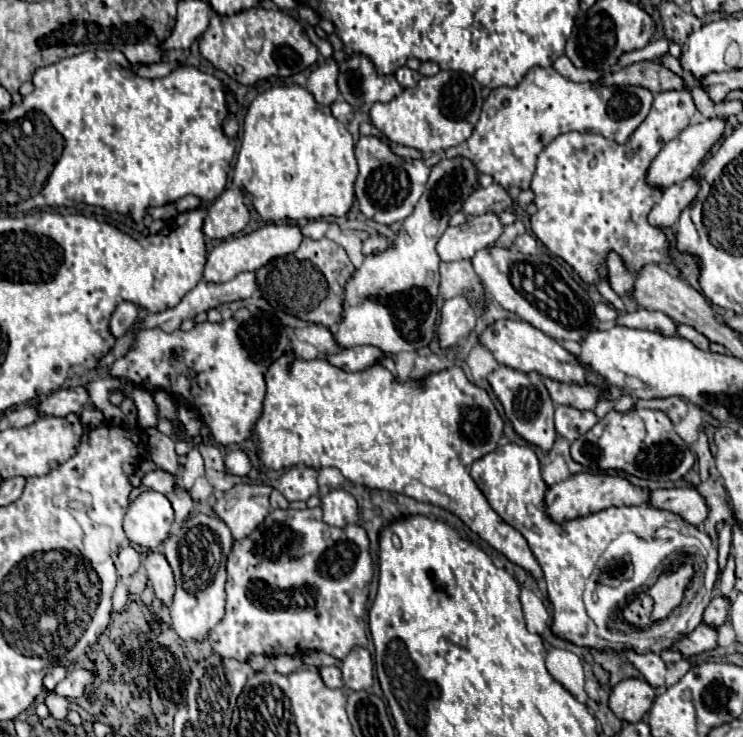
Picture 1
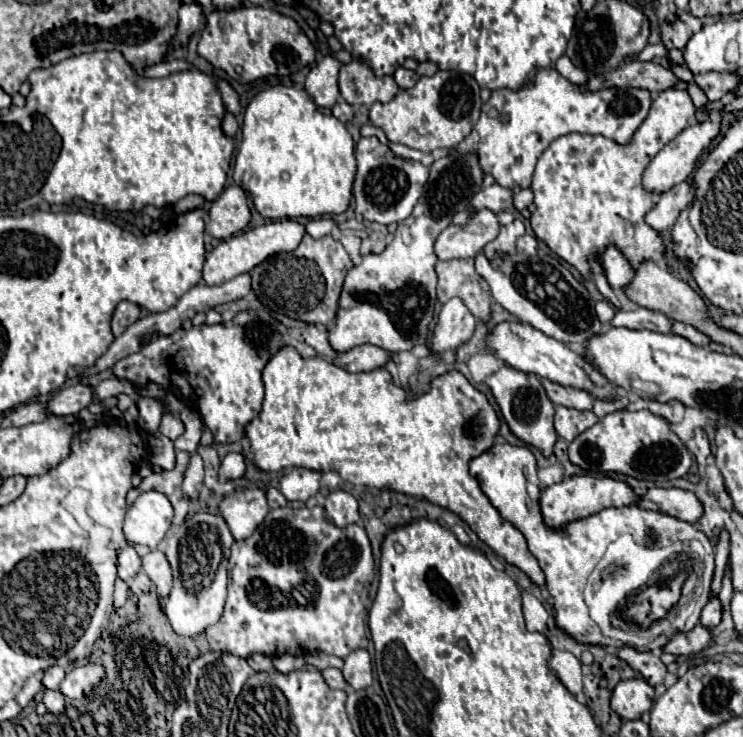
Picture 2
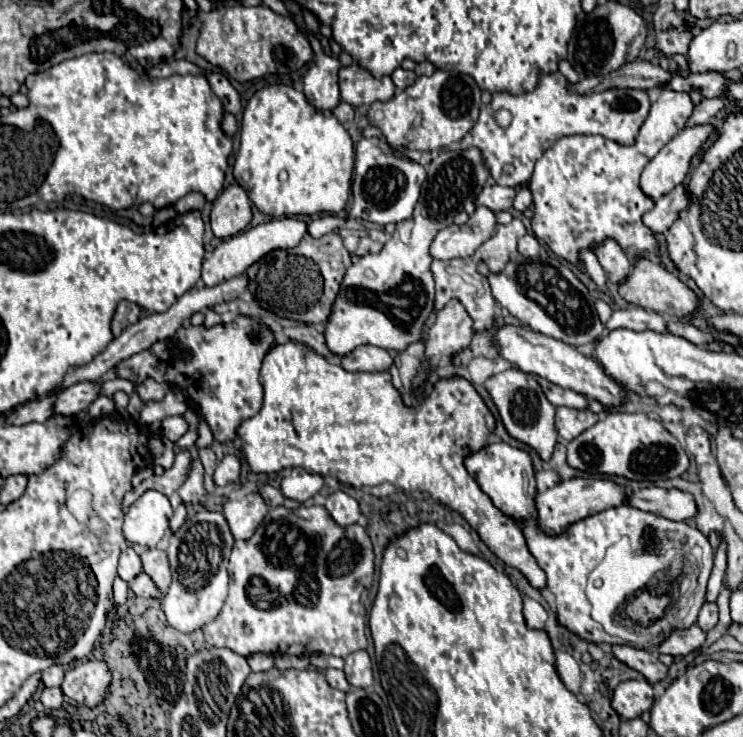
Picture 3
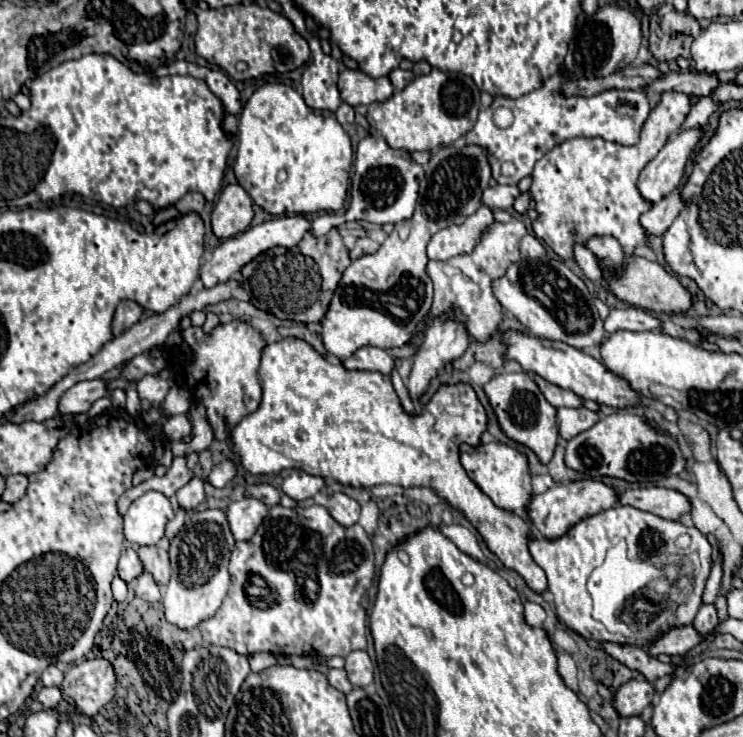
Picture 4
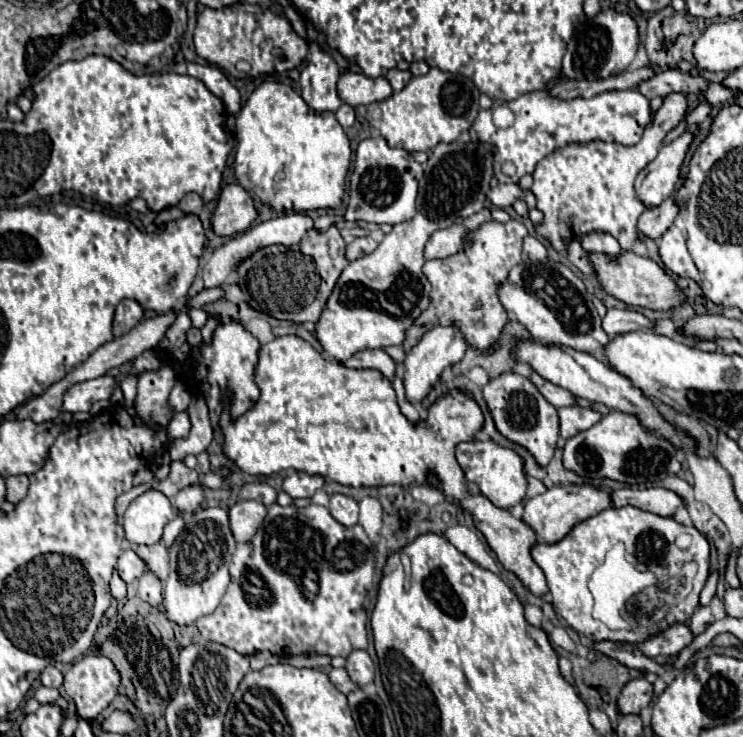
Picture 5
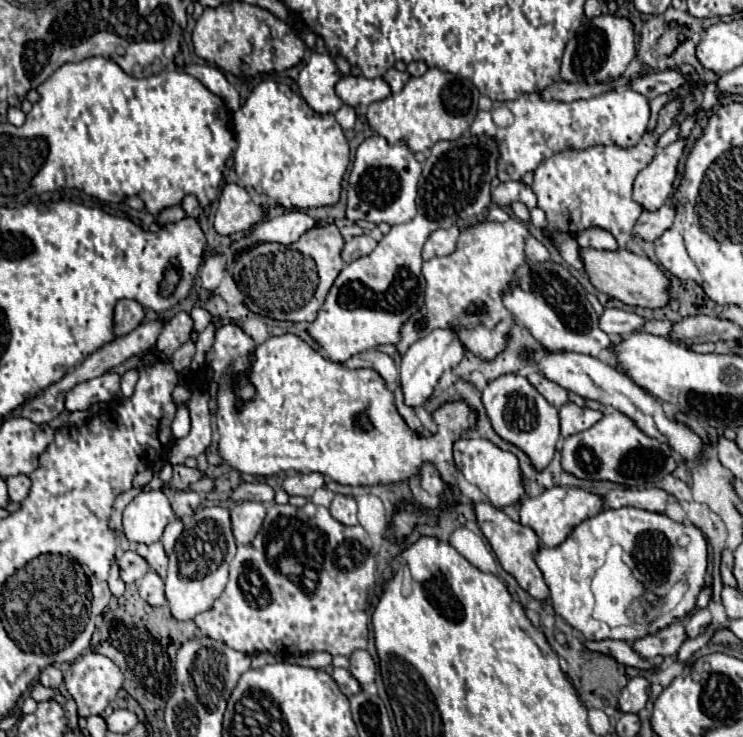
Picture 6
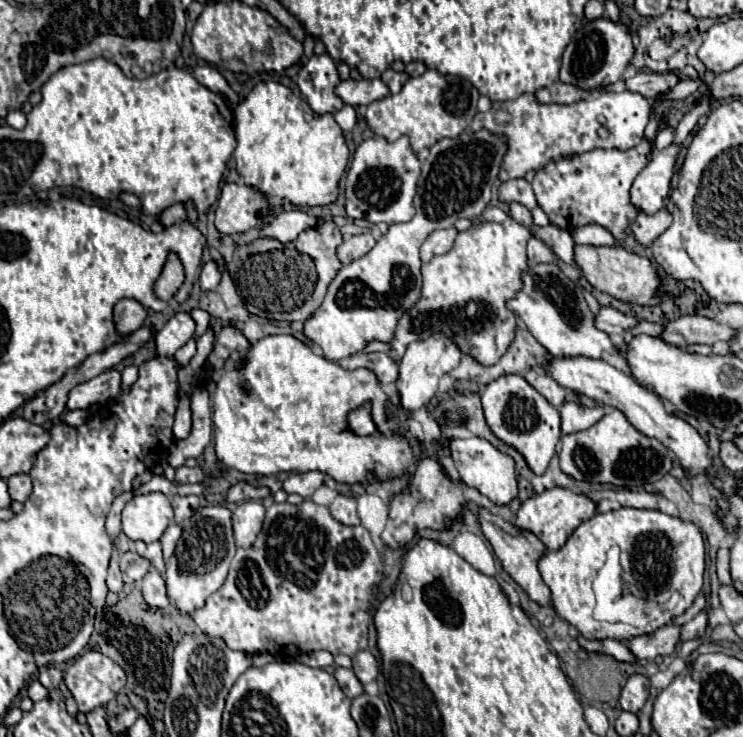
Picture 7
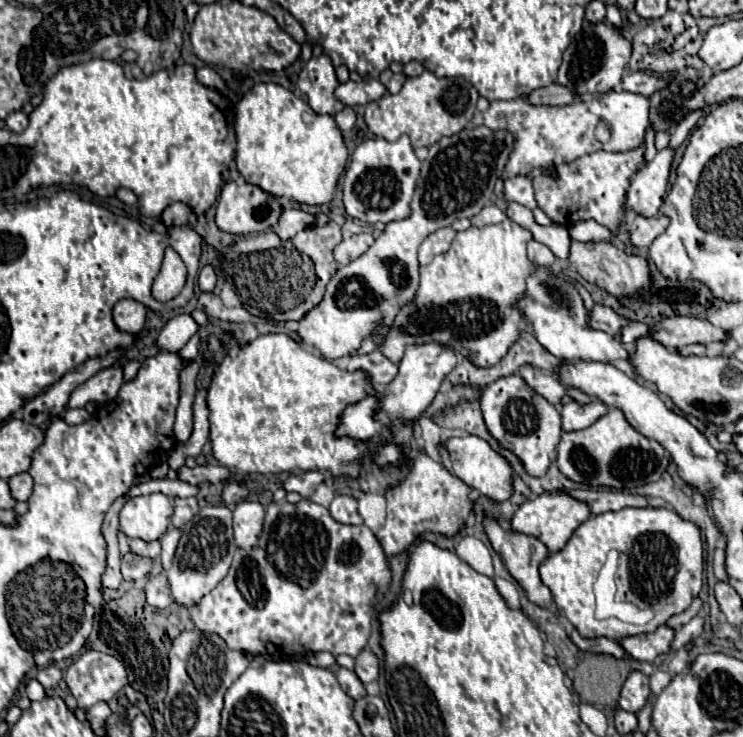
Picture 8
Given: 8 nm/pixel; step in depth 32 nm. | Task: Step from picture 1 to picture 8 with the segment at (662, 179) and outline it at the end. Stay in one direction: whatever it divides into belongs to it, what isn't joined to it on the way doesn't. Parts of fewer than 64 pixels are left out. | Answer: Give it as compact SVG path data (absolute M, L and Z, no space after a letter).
M664 148L632 178L632 184L628 188L628 208L632 212L642 216L658 214L668 192L672 160L674 148Z

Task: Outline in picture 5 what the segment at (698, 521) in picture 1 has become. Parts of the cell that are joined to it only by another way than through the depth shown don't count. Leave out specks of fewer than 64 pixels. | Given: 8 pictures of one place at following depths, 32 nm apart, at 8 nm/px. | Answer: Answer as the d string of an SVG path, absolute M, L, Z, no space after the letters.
M624 488L624 490L614 490L612 492L612 500L614 506L634 506L658 516L666 516L672 518L676 514L676 510L686 508L684 500L666 488L644 488L644 490L632 490L632 488Z

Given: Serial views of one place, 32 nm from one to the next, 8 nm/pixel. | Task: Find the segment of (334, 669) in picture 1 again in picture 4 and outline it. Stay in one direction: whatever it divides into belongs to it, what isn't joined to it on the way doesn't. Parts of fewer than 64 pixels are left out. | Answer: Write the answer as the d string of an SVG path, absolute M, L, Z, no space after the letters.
M330 668L328 674L326 674L326 678L328 678L328 682L330 682L334 688L338 688L338 690L344 692L344 694L348 694L348 692L352 690L352 684L348 682L344 670L334 670L334 668Z

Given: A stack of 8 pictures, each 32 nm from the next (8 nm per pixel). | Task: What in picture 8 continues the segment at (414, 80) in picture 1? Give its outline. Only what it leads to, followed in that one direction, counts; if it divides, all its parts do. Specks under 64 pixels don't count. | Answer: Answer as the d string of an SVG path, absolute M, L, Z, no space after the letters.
M386 70L386 72L380 76L380 80L386 84L386 88L388 88L390 94L396 94L396 92L400 92L400 88L402 88L402 84L404 84L406 74L394 74L394 72Z

